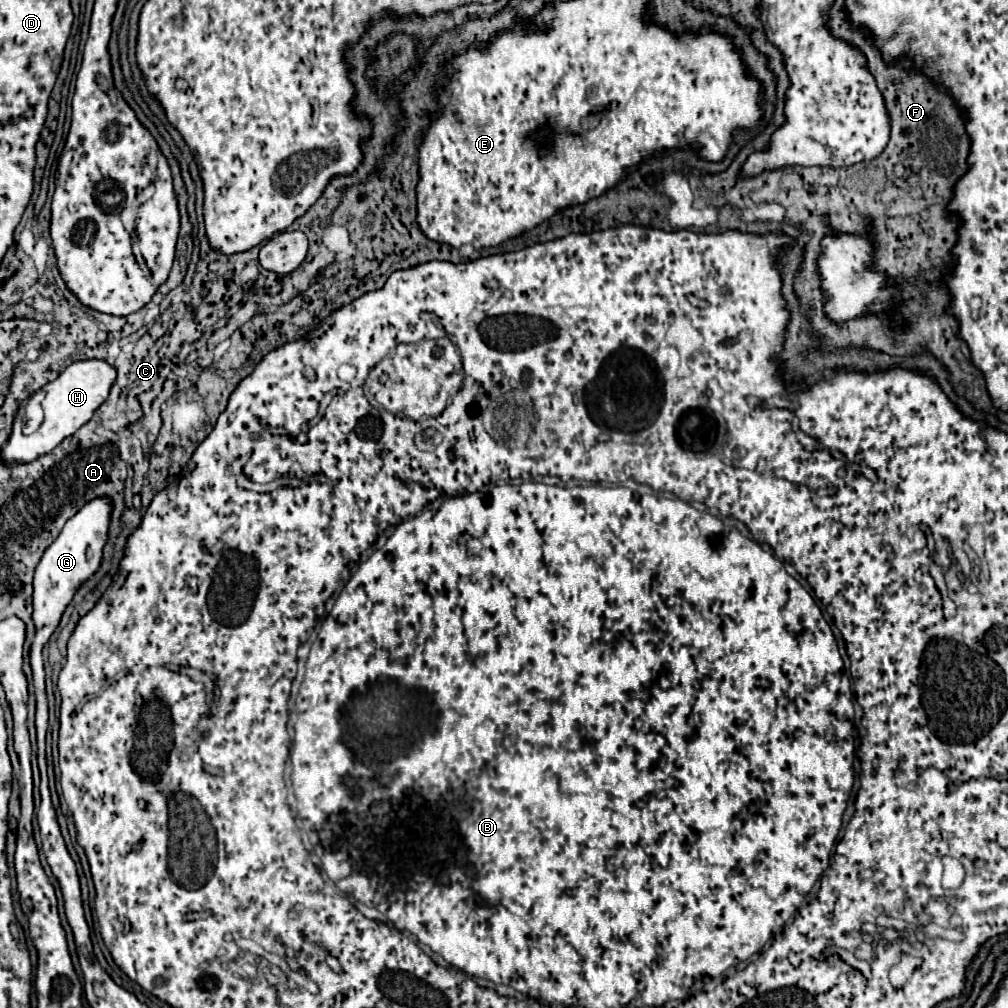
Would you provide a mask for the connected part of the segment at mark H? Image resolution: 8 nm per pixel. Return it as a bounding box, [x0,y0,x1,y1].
[2,359,116,463]

